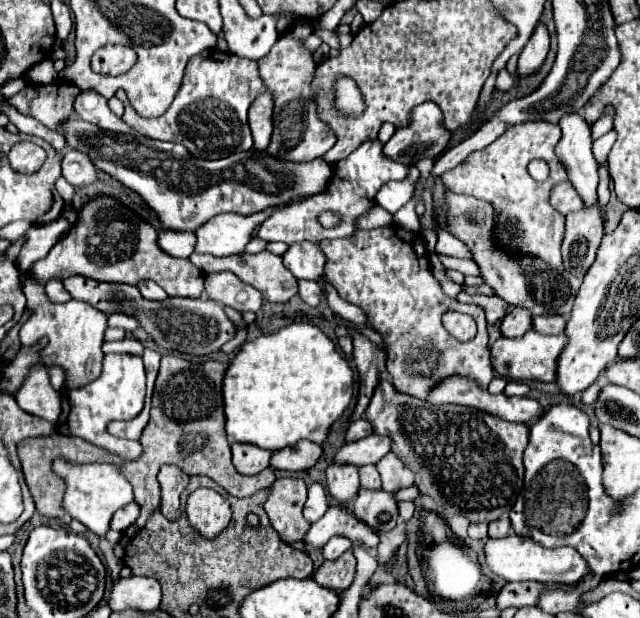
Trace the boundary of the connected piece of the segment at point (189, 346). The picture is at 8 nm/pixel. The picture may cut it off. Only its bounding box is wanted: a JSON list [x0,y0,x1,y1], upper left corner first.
[64,275,236,355]

